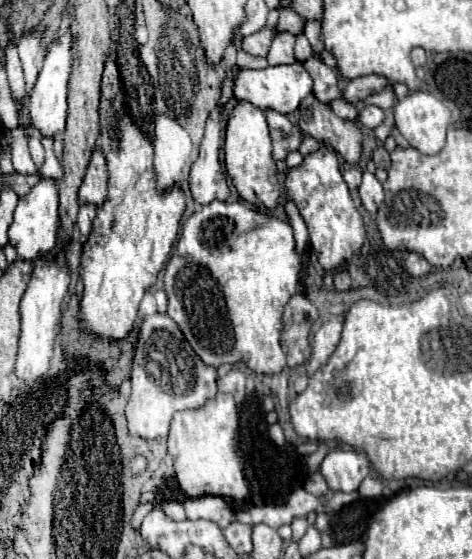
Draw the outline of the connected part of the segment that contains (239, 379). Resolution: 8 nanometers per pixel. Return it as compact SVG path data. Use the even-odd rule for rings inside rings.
M234 368L224 378L218 380L218 390L220 392L232 392L234 398L236 398L236 402L240 404L244 400L244 384L246 384L244 372L238 370L238 368Z

